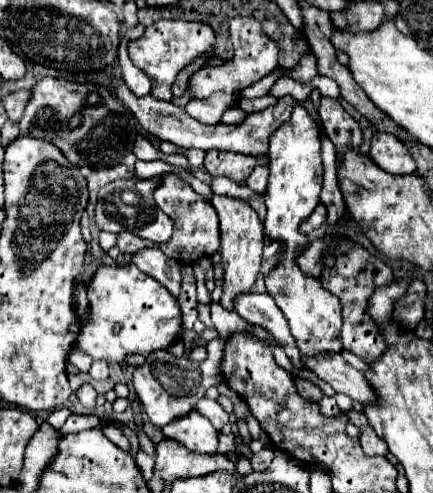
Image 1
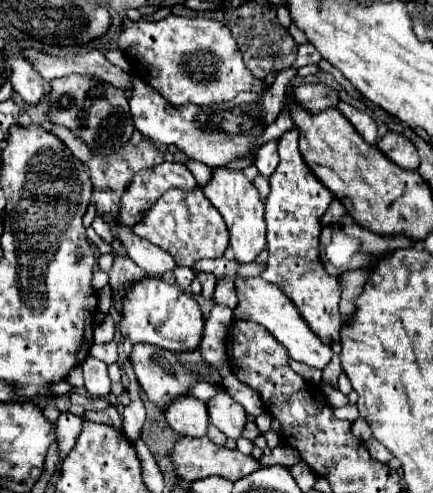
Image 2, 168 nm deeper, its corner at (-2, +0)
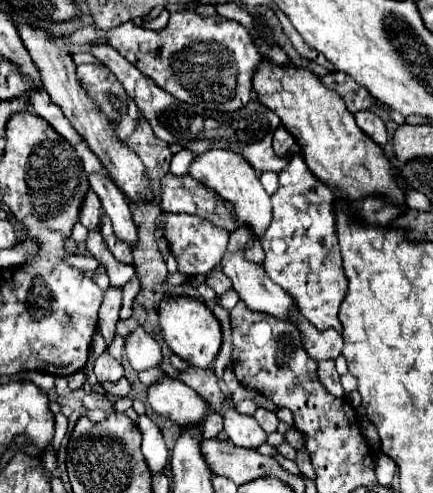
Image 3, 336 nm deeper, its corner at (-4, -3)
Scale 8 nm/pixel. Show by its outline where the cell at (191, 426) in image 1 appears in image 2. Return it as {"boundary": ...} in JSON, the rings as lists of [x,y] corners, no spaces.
{"boundary":[[[192,395],[172,399],[164,411],[164,417],[178,435],[188,437],[204,437],[210,423],[206,403]]]}

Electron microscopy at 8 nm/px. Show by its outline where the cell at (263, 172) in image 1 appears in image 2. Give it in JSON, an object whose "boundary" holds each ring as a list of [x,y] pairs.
{"boundary":[[[268,141],[264,143],[258,153],[256,153],[256,167],[262,175],[270,177],[274,173],[274,169],[278,167],[278,141]]]}

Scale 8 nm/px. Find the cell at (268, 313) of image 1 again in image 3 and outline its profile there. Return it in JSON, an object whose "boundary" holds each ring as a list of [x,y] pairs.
{"boundary":[[[216,270],[206,276],[206,284],[208,284],[218,296],[222,296],[222,294],[228,292],[228,290],[232,290],[232,282],[228,282],[228,276],[226,276],[224,272],[216,272]]]}

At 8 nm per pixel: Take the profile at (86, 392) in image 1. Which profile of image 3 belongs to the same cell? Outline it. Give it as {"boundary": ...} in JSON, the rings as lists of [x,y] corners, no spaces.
{"boundary":[[[102,354],[96,358],[96,364],[94,364],[94,374],[98,378],[100,384],[104,382],[118,382],[122,376],[124,376],[124,368],[118,360],[114,360],[110,354]]]}

